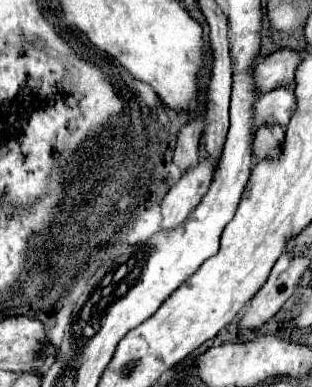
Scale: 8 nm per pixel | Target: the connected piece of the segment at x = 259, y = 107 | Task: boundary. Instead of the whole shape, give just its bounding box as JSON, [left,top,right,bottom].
[254,87,296,131]

